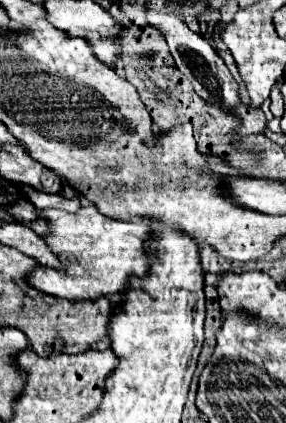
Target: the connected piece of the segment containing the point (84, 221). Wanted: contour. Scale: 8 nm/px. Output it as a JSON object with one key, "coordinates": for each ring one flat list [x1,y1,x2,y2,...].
{"coordinates":[[94,205,80,207,74,213,60,209,40,209,38,215,48,225,48,231,42,239,62,261,62,269,46,271,42,267,34,267,26,275,26,283,30,287,64,299,98,299,100,295,122,293,126,289,130,273,146,273,146,227,108,219,100,215]]}

